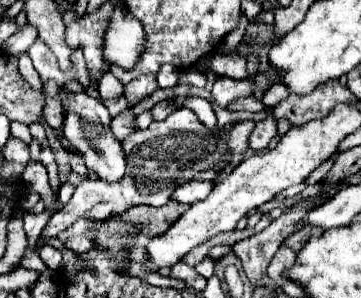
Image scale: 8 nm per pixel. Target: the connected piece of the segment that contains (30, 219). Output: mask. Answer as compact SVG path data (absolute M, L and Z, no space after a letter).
M23 212L23 222L25 222L25 232L29 236L29 240L37 240L43 226L47 224L47 220L51 218L49 212L41 212L41 214L33 214L33 212Z

